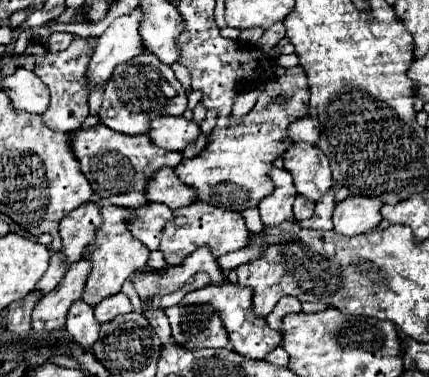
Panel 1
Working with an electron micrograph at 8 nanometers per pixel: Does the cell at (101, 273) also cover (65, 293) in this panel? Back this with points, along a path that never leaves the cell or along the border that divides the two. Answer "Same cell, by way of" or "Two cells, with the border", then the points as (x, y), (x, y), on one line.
Two cells, with the border (82, 259), (91, 263), (91, 270), (86, 280), (82, 299)

